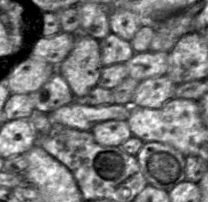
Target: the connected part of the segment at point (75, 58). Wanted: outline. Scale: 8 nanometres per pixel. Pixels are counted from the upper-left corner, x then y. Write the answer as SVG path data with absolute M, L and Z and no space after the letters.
M77 33L73 49L56 71L65 79L75 99L80 99L97 86L102 67L99 40Z

